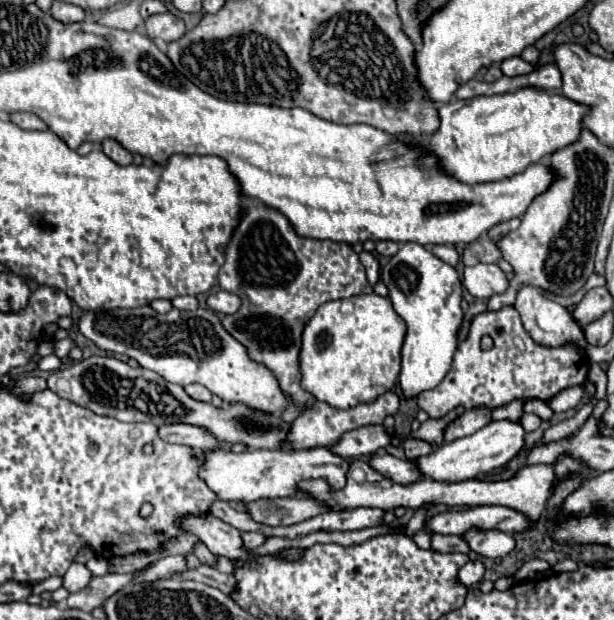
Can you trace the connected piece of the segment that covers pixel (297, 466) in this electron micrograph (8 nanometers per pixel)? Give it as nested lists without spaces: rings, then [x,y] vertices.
[[[213,448],[211,452],[199,452],[199,478],[217,494],[221,500],[253,502],[259,498],[285,498],[297,494],[297,484],[309,478],[325,478],[333,490],[343,488],[349,464],[335,456],[327,448],[311,448],[303,452],[289,450],[245,450],[227,452]]]

